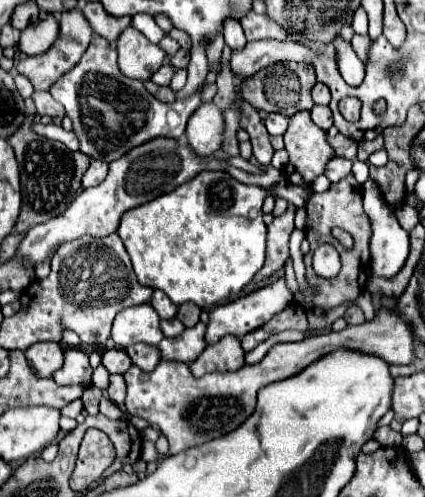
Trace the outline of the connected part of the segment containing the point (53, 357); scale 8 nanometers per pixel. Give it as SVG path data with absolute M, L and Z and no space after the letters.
M35 343L25 351L25 357L39 377L51 377L63 365L63 345Z

